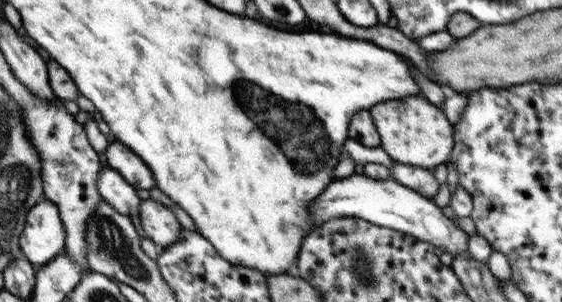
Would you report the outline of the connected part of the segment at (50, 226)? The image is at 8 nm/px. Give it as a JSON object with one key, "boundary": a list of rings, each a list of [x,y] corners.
{"boundary":[[[45,199],[29,211],[20,248],[36,268],[53,261],[65,249],[66,225],[57,204]]]}

